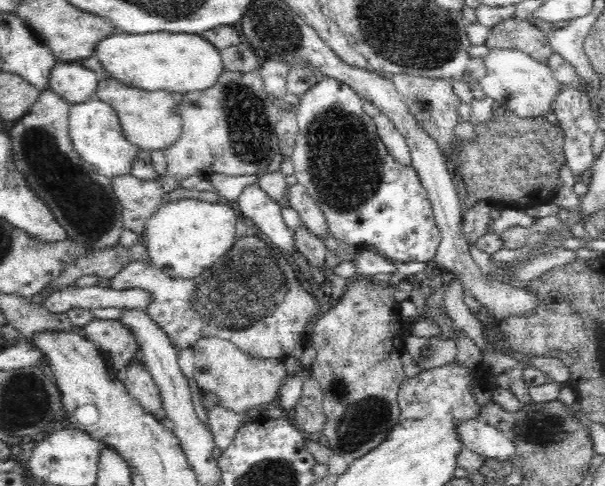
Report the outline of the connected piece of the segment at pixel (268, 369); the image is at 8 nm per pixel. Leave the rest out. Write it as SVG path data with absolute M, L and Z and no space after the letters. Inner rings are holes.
M215 337L198 339L193 345L195 367L193 377L196 379L198 389L202 393L213 393L218 397L218 405L233 413L245 413L257 405L264 405L279 397L278 393L284 380L284 359L261 359L250 355L250 352L239 351L237 345L226 339Z

